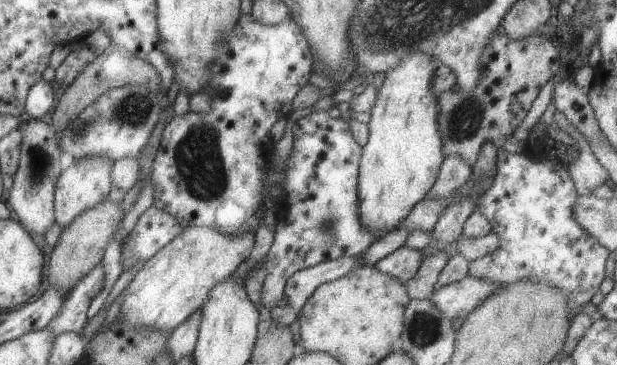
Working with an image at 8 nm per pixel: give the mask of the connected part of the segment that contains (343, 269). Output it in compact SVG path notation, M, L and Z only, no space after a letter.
M344 256L307 267L291 274L284 286L285 306L272 308L269 316L273 322L288 326L298 317L301 307L321 284L333 282L353 268L362 266L361 256Z

